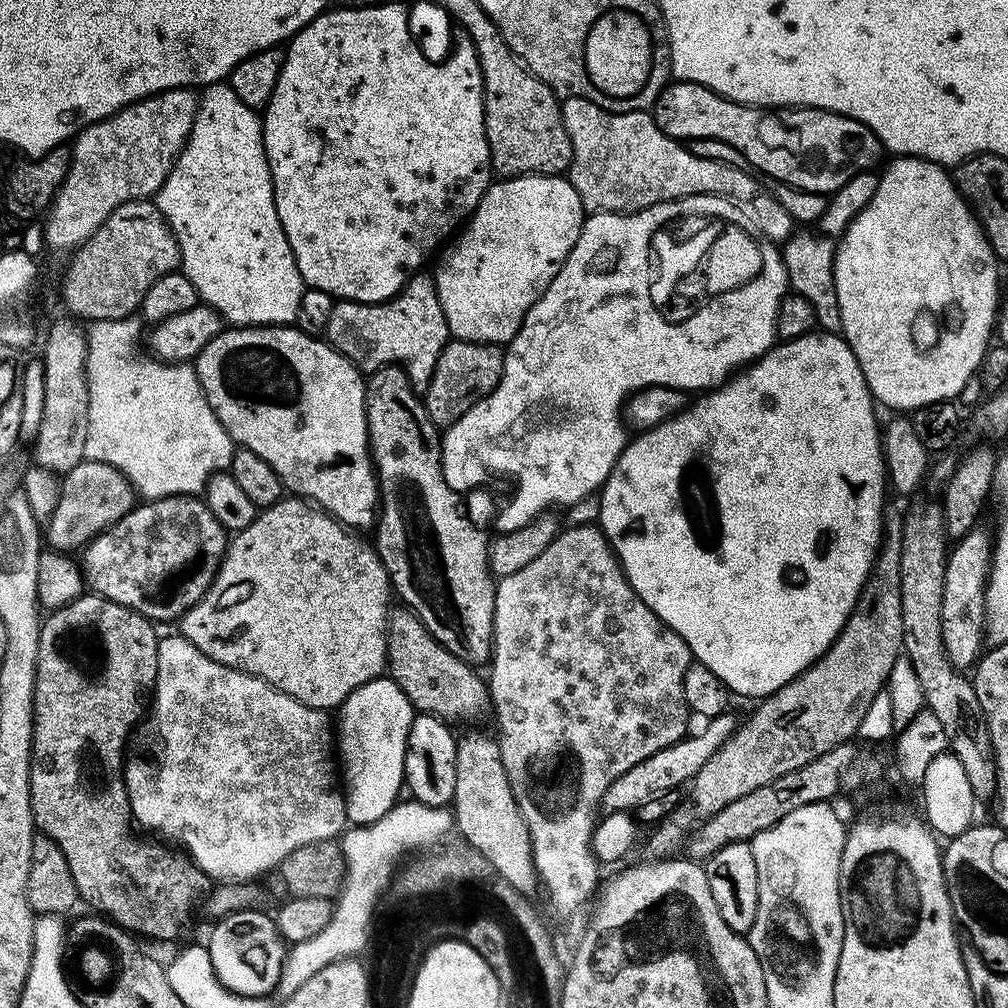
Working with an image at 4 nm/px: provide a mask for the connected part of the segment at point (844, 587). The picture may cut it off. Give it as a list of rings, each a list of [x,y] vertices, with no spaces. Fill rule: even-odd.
[[[813,330],[807,332],[805,336],[799,336],[793,340],[785,340],[777,343],[768,349],[759,360],[751,366],[745,367],[739,374],[733,375],[727,382],[703,393],[701,400],[693,399],[690,405],[676,416],[661,422],[656,428],[647,432],[641,432],[635,438],[629,439],[624,445],[624,451],[616,459],[616,466],[608,481],[602,486],[599,493],[601,502],[601,514],[598,519],[598,527],[603,532],[604,537],[608,539],[608,544],[612,551],[616,553],[616,559],[624,567],[624,577],[628,579],[628,585],[638,594],[654,614],[667,628],[672,628],[686,642],[686,646],[691,650],[693,657],[699,663],[705,664],[714,674],[718,676],[728,687],[729,693],[740,696],[757,696],[763,698],[771,696],[782,686],[786,686],[795,676],[801,676],[819,656],[823,656],[828,651],[833,642],[838,638],[838,634],[843,630],[848,615],[854,610],[856,600],[864,588],[864,583],[868,581],[868,575],[872,572],[872,565],[876,563],[876,557],[879,553],[882,543],[882,533],[886,523],[884,517],[884,484],[886,488],[886,469],[884,466],[884,450],[882,447],[882,428],[878,423],[876,425],[876,408],[872,398],[872,391],[866,386],[866,378],[862,374],[862,366],[858,366],[858,358],[850,350],[850,346],[845,342],[843,335],[826,332],[823,330]],[[700,467],[704,472],[696,472],[691,476],[692,468]]]

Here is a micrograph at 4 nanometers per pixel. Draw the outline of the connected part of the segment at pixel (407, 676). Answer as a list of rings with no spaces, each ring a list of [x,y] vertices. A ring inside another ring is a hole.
[[[393,609],[388,621],[388,663],[387,675],[406,694],[417,713],[439,716],[449,725],[468,724],[490,708],[488,685],[476,677],[477,669],[464,663],[453,652],[446,650],[426,630],[411,609]]]

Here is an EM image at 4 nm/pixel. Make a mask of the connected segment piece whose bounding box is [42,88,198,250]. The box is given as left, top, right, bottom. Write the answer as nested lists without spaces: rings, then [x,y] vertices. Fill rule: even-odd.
[[[172,88],[158,96],[147,96],[136,104],[128,104],[113,116],[106,117],[96,124],[89,124],[76,133],[70,144],[72,161],[68,167],[66,178],[56,192],[56,198],[47,209],[48,226],[43,227],[43,235],[52,239],[56,248],[73,249],[92,236],[102,222],[115,208],[122,206],[128,200],[137,198],[152,198],[166,182],[168,172],[176,163],[180,149],[183,148],[192,124],[196,120],[198,96],[191,88]]]

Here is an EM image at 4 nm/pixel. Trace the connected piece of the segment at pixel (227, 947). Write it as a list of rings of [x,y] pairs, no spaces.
[[[247,910],[231,912],[223,919],[217,919],[212,932],[212,937],[206,940],[210,958],[213,960],[213,968],[216,977],[230,991],[238,995],[251,997],[267,997],[267,992],[277,987],[280,972],[283,970],[286,955],[286,941],[276,927],[276,921],[271,915],[263,916],[260,910]]]

